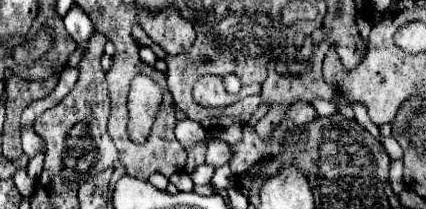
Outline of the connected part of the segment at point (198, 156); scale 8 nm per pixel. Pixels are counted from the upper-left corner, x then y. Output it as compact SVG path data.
M199 143L199 145L195 145L195 147L191 147L187 153L189 153L189 161L187 161L187 173L191 175L199 165L203 165L205 163L205 147L207 147L207 143Z

